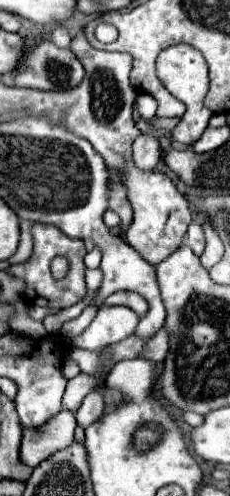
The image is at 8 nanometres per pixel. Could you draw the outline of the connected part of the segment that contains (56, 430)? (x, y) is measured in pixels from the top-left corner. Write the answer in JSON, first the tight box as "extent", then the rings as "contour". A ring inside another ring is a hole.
{"extent":[20,409,76,467],"contour":[[[66,409],[50,417],[38,429],[24,427],[22,445],[20,445],[20,461],[28,467],[38,467],[42,459],[50,457],[54,451],[62,447],[68,447],[74,441],[74,429],[76,429],[74,413]]]}

